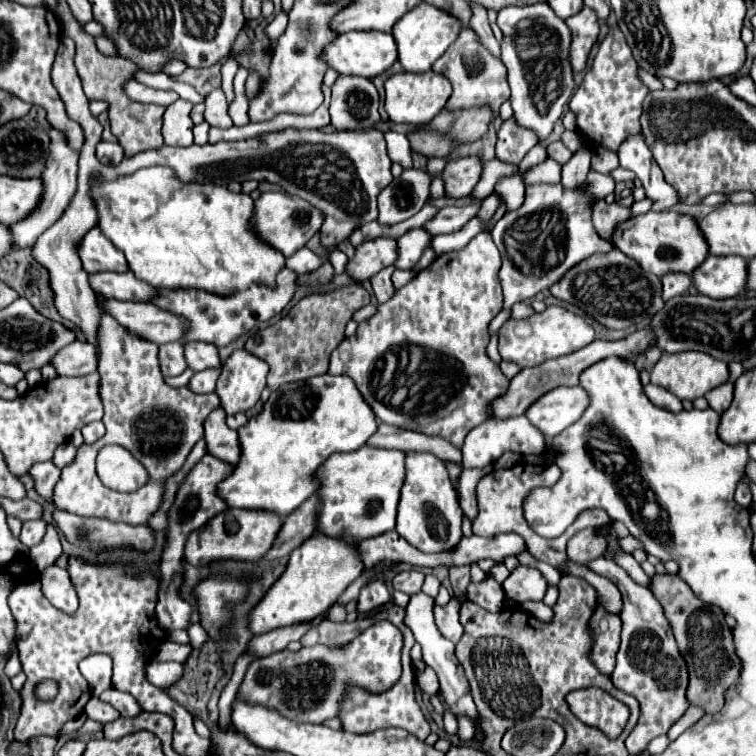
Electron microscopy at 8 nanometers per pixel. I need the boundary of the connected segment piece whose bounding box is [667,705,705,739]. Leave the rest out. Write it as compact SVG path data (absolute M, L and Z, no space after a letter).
M691 705L691 707L671 725L671 729L667 731L667 737L669 737L669 739L677 739L685 729L689 729L693 723L697 723L703 715L705 715L705 711L703 711L701 707Z

